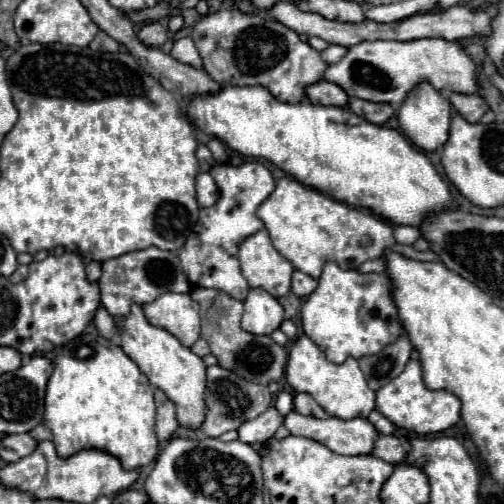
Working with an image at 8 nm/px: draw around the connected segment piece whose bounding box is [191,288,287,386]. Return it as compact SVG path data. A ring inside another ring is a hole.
M195 288L191 290L191 298L197 300L201 306L201 338L207 340L211 354L217 358L217 364L221 368L233 370L241 378L263 386L267 386L269 382L277 382L283 376L287 364L287 350L275 344L271 338L255 336L241 330L239 316L237 316L237 304L241 302L213 288Z

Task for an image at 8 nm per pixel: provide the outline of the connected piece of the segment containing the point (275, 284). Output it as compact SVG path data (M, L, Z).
M259 230L257 234L249 236L241 246L239 246L239 262L241 262L241 272L247 278L251 288L263 288L267 290L273 298L281 298L291 290L291 274L293 274L293 266L289 260L285 260L271 244L271 238L267 234L267 230Z

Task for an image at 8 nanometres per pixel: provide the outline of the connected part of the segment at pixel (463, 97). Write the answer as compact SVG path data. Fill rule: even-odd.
M451 94L449 102L467 122L479 122L481 116L489 110L487 100L479 94Z

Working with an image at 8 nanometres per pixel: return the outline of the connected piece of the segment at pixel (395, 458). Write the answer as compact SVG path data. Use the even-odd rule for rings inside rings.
M379 434L375 440L375 448L373 448L373 456L389 462L389 464L401 464L405 460L405 454L409 452L409 444L397 436L383 436Z

